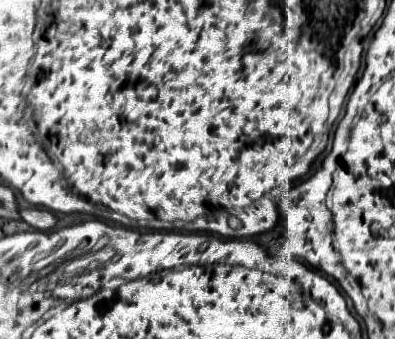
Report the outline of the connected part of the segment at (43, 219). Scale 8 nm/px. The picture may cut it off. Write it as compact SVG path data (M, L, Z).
M20 209L20 219L34 229L52 229L56 225L56 217L40 209Z

